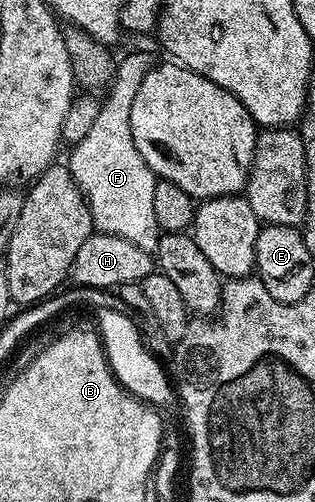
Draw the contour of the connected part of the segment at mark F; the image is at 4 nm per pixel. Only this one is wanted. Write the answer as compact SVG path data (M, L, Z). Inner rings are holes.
M147 50L133 52L118 61L116 76L102 99L98 119L87 136L70 149L71 156L67 159L69 171L88 201L94 229L121 236L149 253L156 251L161 235L154 208L157 177L135 146L130 116L132 101L144 77L158 62L159 58Z

